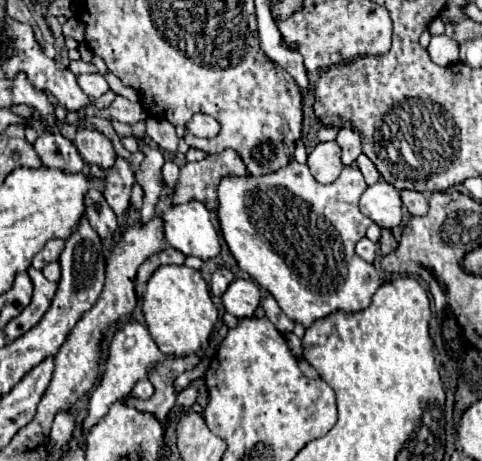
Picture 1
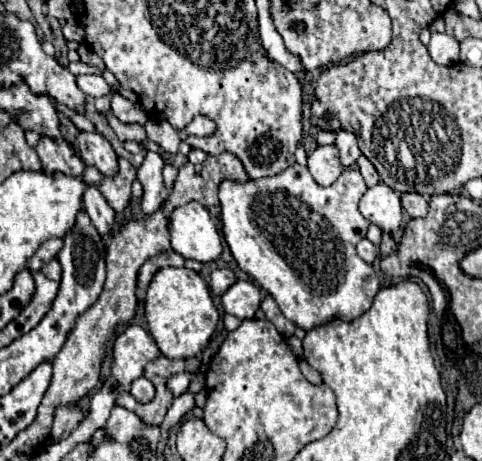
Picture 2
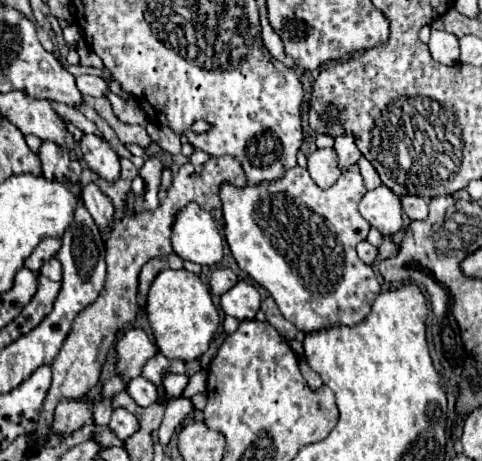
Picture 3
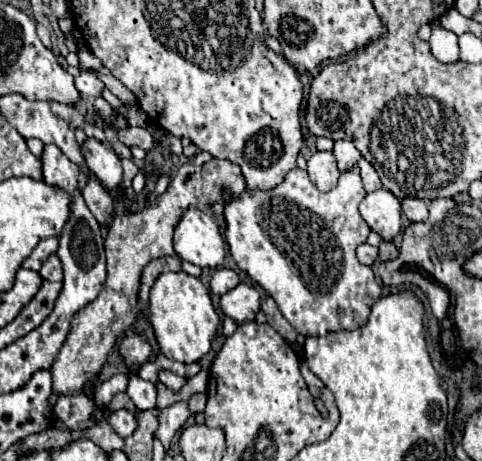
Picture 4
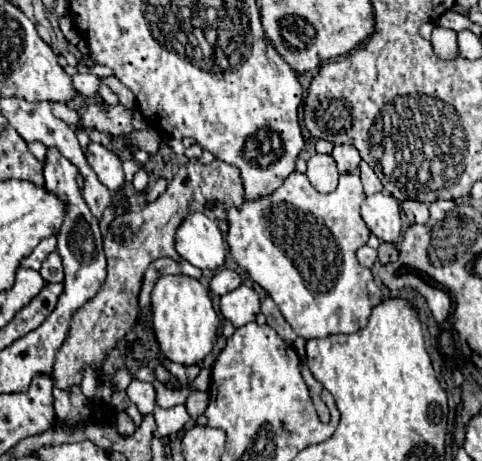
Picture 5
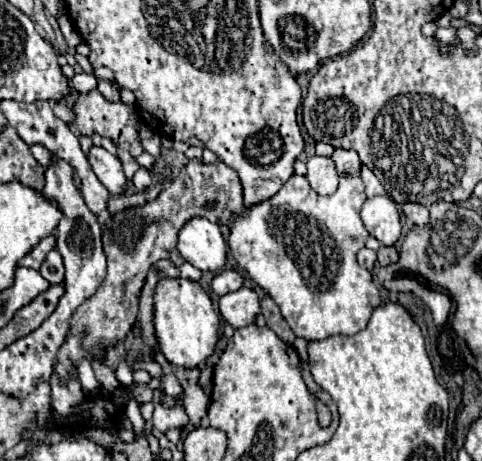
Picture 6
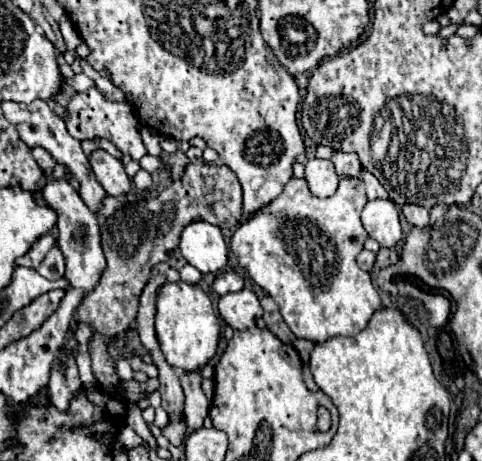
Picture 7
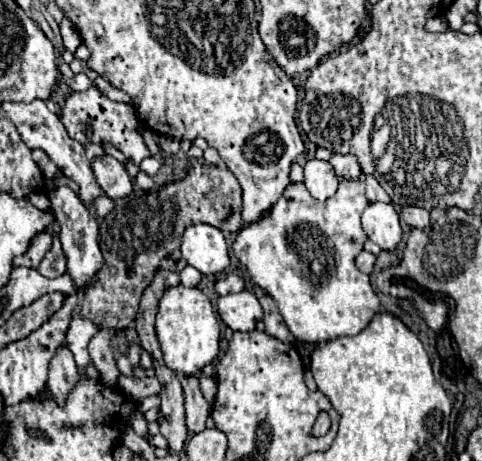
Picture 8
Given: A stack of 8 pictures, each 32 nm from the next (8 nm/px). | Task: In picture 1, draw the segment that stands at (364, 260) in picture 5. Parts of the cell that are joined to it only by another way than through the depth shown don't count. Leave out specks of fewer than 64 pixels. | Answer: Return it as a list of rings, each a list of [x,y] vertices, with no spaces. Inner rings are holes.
[[[362,238],[362,240],[356,244],[356,254],[358,254],[362,260],[366,260],[366,262],[374,262],[376,252],[378,252],[378,244],[370,242],[368,238]]]

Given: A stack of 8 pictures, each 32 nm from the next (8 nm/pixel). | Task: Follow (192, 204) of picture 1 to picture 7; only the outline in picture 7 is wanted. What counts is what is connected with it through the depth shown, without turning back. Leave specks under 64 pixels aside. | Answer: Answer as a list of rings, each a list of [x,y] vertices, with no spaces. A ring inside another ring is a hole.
[[[192,222],[180,238],[180,252],[188,264],[202,274],[218,274],[228,264],[228,246],[218,226],[208,222]]]

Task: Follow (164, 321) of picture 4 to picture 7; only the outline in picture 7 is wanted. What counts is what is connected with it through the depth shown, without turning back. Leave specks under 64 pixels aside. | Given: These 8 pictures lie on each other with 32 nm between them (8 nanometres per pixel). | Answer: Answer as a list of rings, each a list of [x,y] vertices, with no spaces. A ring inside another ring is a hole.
[[[180,280],[160,288],[156,308],[156,336],[166,362],[186,372],[198,372],[202,366],[206,366],[214,358],[220,338],[220,322],[212,310],[210,298],[198,286]]]

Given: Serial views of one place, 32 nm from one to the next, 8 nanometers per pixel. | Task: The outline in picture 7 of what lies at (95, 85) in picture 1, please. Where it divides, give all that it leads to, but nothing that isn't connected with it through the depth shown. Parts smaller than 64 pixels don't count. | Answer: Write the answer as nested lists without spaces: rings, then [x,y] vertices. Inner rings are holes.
[[[76,74],[76,76],[70,80],[70,86],[72,86],[76,92],[84,92],[84,90],[92,88],[94,82],[92,82],[86,74]]]

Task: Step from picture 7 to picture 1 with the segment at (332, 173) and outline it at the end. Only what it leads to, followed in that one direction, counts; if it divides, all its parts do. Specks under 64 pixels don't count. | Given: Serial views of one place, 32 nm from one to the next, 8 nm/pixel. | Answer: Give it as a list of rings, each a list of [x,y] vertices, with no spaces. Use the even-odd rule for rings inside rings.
[[[324,142],[318,144],[310,154],[308,154],[308,168],[312,176],[320,184],[332,184],[340,172],[342,172],[342,162],[340,162],[340,148],[336,142]]]

